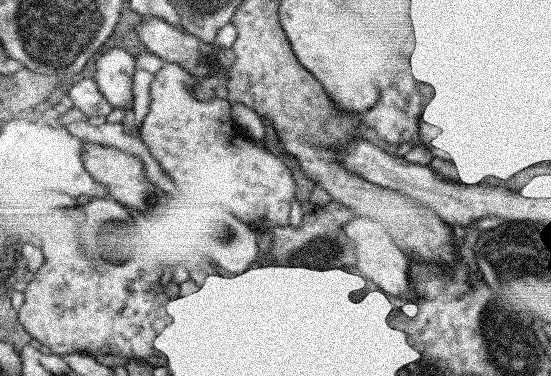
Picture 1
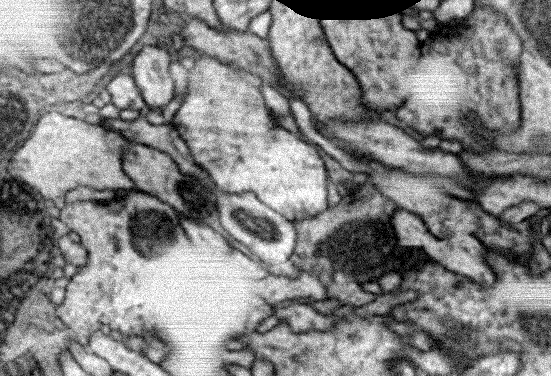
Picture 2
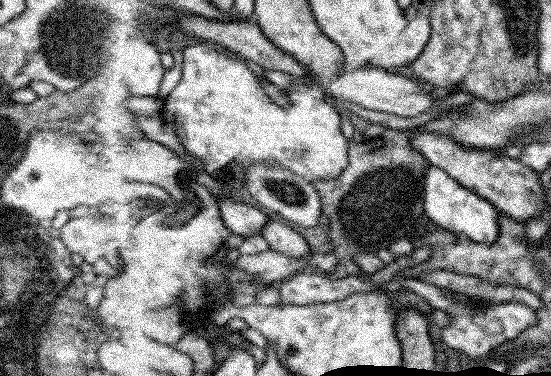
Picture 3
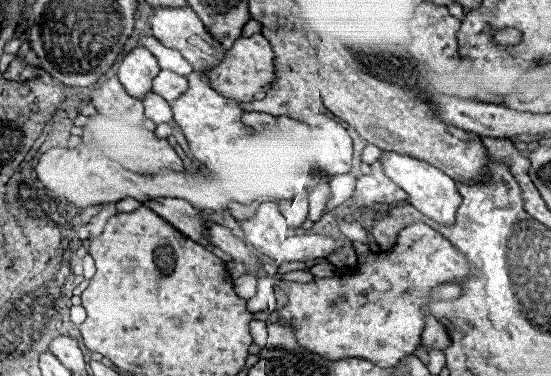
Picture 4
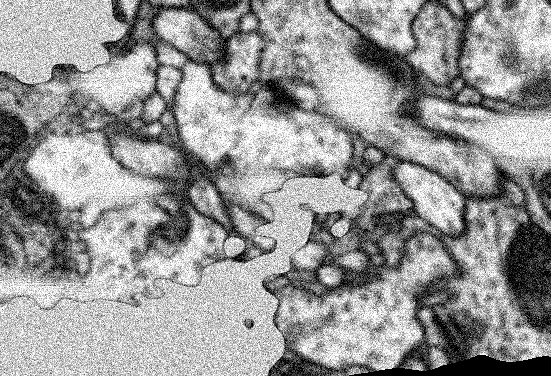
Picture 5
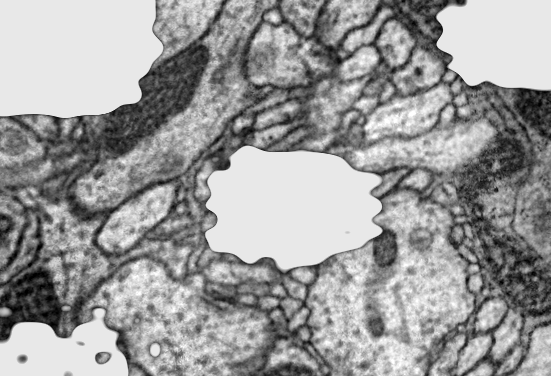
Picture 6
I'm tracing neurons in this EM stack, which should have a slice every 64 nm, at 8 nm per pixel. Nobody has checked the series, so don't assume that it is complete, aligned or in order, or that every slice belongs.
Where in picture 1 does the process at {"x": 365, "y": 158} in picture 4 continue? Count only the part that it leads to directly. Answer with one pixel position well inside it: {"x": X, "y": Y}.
{"x": 320, "y": 199}

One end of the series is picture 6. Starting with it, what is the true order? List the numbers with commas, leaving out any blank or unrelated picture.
6, 4, 5, 1, 2, 3

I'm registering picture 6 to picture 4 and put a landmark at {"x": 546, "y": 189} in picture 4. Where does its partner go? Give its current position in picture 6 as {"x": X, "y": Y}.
{"x": 9, "y": 240}

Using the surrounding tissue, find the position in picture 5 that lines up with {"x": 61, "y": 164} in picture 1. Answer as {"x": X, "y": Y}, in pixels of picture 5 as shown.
{"x": 98, "y": 168}

